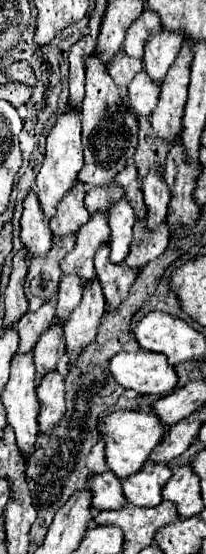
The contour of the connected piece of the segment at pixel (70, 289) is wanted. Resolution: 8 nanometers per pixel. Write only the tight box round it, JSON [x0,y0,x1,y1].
[57,274,83,322]

